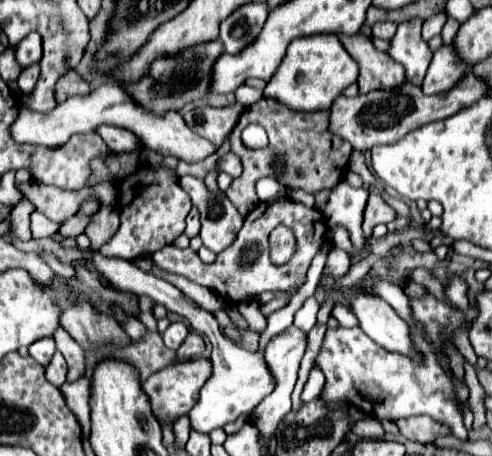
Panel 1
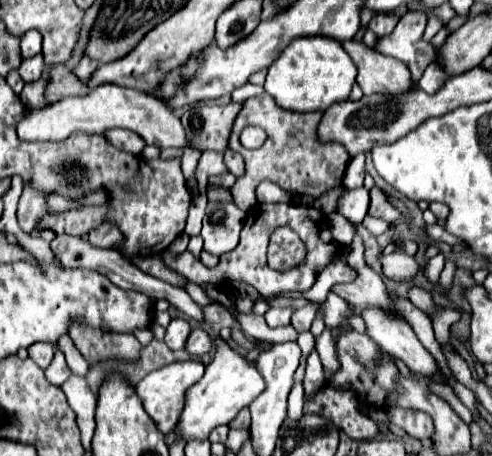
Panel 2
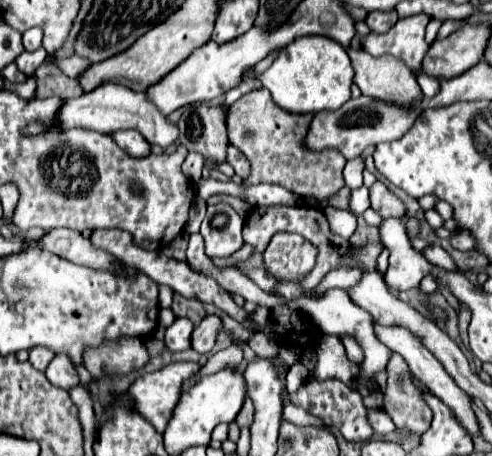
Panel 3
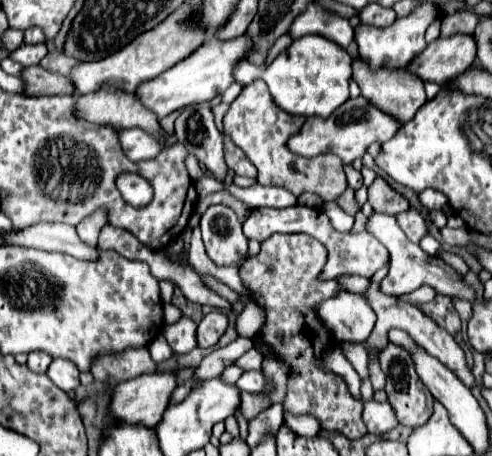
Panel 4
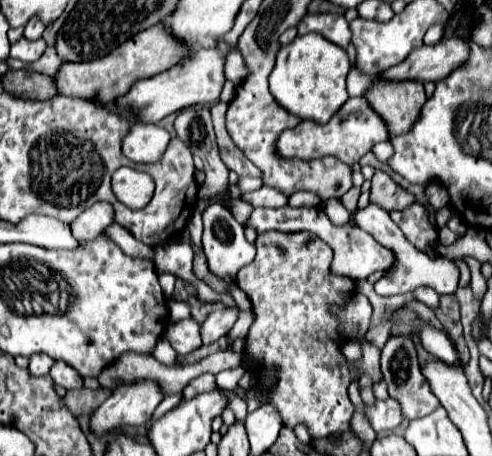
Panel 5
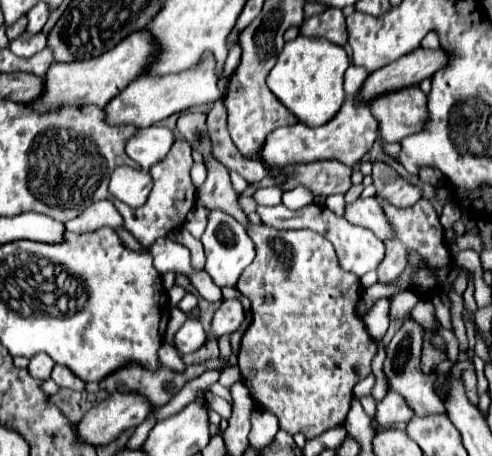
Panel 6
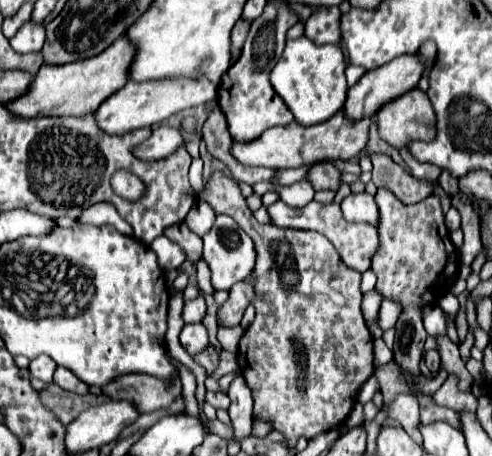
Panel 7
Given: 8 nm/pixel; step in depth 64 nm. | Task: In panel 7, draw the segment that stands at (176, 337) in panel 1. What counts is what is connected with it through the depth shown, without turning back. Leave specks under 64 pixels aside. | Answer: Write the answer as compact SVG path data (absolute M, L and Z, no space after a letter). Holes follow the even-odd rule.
M198 322L198 324L186 324L180 332L180 344L184 346L184 350L188 354L198 354L208 346L208 332L206 328Z

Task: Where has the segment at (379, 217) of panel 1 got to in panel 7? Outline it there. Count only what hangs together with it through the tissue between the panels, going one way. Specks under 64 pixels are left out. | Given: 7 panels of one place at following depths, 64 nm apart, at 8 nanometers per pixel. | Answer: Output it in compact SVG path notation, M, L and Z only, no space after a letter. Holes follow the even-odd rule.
M372 154L372 164L372 182L376 188L388 188L402 204L416 204L430 196L430 182L416 180L404 168L394 164L386 154Z

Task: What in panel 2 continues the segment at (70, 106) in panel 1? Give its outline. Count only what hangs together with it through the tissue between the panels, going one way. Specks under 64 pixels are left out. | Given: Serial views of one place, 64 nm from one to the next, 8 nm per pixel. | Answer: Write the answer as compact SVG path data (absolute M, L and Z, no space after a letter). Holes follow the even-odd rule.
M100 84L94 90L90 90L86 96L64 98L44 110L30 110L16 126L16 132L18 138L26 142L60 142L66 140L72 132L104 134L110 128L132 130L148 146L156 146L160 150L192 148L192 142L186 138L184 126L180 124L180 118L172 112L172 108L164 106L152 96L146 96L144 92L136 92L132 88L120 88L116 84Z

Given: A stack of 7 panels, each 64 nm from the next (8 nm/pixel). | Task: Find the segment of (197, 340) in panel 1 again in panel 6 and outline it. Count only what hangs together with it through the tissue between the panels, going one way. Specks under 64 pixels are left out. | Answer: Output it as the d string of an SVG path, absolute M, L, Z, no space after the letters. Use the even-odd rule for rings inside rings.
M226 300L216 312L214 312L214 318L212 318L212 334L216 338L224 336L224 334L230 334L234 330L238 330L238 326L242 324L244 320L244 308L240 302L236 300Z

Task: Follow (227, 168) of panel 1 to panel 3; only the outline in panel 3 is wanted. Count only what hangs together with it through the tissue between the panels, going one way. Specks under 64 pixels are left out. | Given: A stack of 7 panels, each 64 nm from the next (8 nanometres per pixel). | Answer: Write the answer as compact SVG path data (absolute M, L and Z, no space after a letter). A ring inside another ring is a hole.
M234 146L228 148L228 158L226 162L234 168L234 172L240 176L240 178L246 178L250 174L250 164L248 160L242 156L242 152L238 152Z

